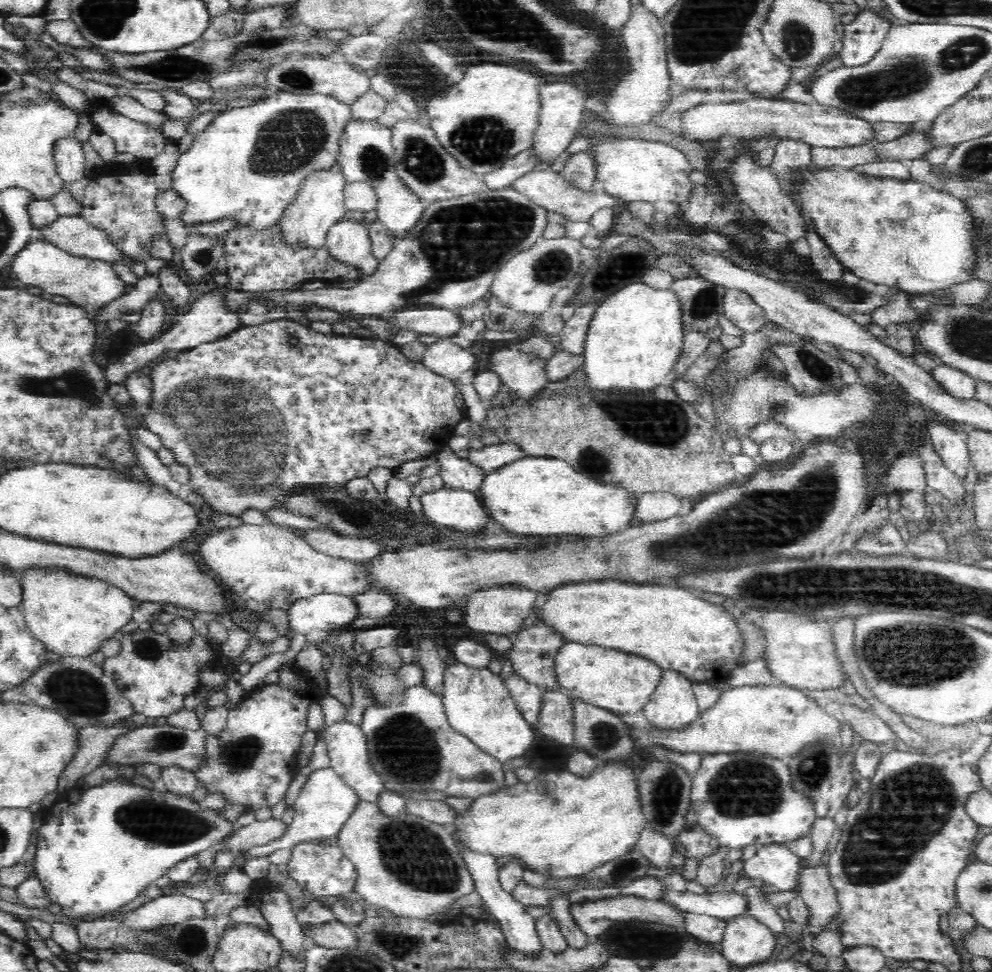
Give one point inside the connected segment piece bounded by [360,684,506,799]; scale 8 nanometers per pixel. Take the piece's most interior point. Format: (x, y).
(413, 744)

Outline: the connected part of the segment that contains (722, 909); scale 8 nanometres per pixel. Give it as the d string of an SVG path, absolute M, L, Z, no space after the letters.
M667 890L669 895L665 900L687 912L718 918L723 921L748 915L748 897L746 894L718 892L715 894L696 895L690 891L686 894L675 894Z

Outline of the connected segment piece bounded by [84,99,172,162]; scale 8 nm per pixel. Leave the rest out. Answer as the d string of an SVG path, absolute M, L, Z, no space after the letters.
M89 100L86 102L84 113L90 117L94 132L108 134L114 140L117 153L132 154L136 159L151 162L151 160L154 160L164 152L166 146L172 143L172 140L164 135L162 124L160 126L152 126L151 124L138 122L127 116L122 116L122 114L118 114L112 110L108 100Z

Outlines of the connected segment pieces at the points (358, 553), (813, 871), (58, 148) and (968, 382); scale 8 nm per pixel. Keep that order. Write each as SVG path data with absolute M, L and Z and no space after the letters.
M325 529L305 531L305 541L318 552L356 562L369 562L383 554L382 546L370 536L342 535Z
M820 863L818 866L802 868L799 875L799 884L796 888L800 899L812 911L812 919L807 928L818 935L821 925L830 923L838 912L836 891L829 881L828 866Z
M74 134L56 138L52 144L52 154L58 175L66 185L86 172L82 143Z
M946 364L936 366L930 374L946 394L965 400L975 399L976 381L973 377Z

